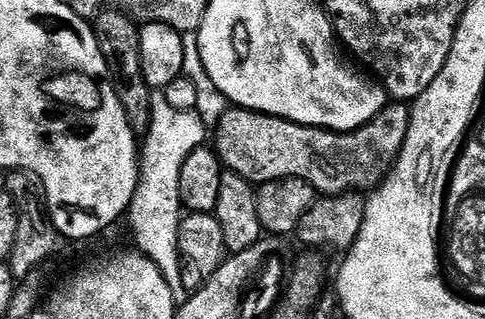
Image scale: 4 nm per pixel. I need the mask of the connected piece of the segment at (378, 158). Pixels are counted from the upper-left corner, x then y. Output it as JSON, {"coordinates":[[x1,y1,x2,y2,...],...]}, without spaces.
{"coordinates":[[388,102,365,125,352,131,327,131,232,106,213,128,213,150,230,174,240,175,253,185,278,179,300,179,320,196,343,195,346,191,370,192,386,179,398,157,411,123,408,104]]}

